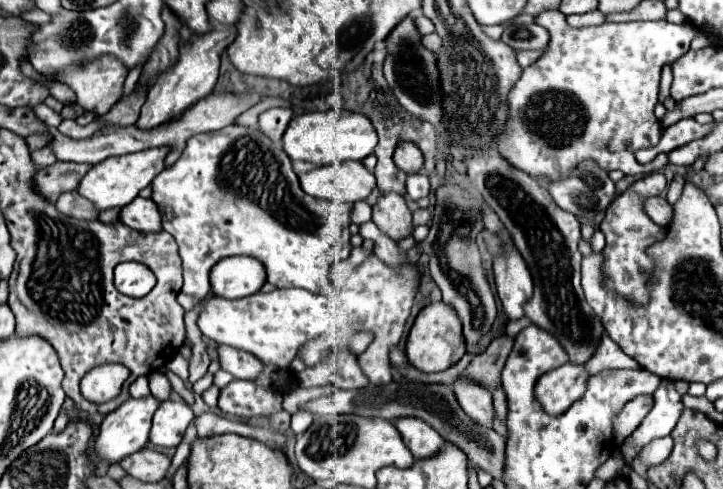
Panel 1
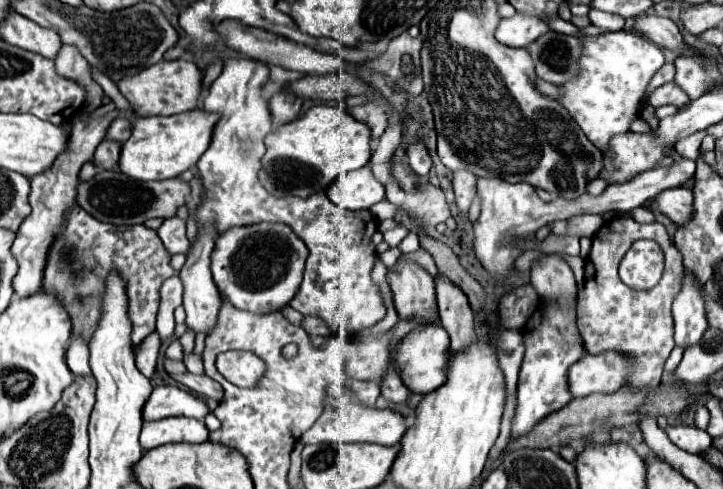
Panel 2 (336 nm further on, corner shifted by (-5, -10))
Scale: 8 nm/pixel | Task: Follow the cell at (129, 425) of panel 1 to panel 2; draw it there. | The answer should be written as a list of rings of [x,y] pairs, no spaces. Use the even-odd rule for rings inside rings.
[[[175,386],[153,388],[143,408],[143,422],[163,420],[165,416],[189,416],[203,420],[209,414],[207,404]]]

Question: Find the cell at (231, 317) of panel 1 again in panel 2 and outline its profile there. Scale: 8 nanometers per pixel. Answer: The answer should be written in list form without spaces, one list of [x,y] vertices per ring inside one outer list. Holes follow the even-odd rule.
[[[305,316],[301,320],[301,328],[309,334],[309,336],[329,336],[331,330],[327,330],[327,324],[319,318],[311,318],[311,316]]]

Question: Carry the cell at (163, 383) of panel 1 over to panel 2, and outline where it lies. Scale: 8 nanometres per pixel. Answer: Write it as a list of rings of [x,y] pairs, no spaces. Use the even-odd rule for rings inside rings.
[[[157,332],[149,334],[139,344],[139,352],[137,352],[135,360],[137,360],[137,368],[143,370],[147,378],[153,378],[153,374],[155,374],[157,358],[159,358],[159,346],[161,346],[161,340],[159,340],[159,334]]]

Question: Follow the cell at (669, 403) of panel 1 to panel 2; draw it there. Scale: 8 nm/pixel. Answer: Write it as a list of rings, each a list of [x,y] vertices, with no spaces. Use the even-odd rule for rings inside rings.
[[[689,274],[683,278],[683,290],[679,298],[673,302],[673,318],[675,318],[675,346],[689,348],[699,342],[707,330],[703,298],[695,290]]]

